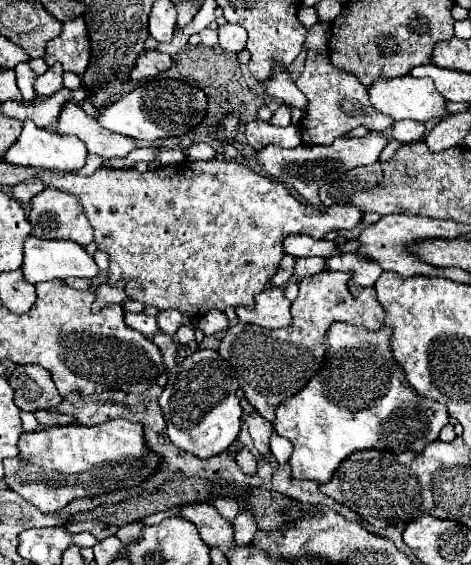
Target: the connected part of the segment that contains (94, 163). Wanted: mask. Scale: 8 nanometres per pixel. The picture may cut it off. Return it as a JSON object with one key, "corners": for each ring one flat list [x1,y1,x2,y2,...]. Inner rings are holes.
{"corners":[[89,155,85,167,81,167,81,169,77,169,77,171,73,171,73,173,77,173,77,175,91,175,91,173,95,173,99,167,103,167,101,157,97,157,97,155]]}

